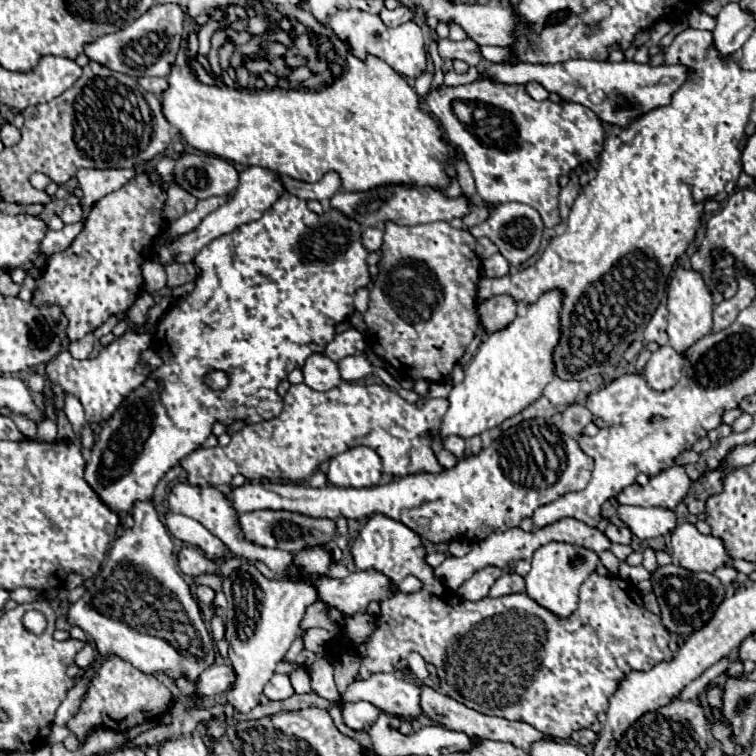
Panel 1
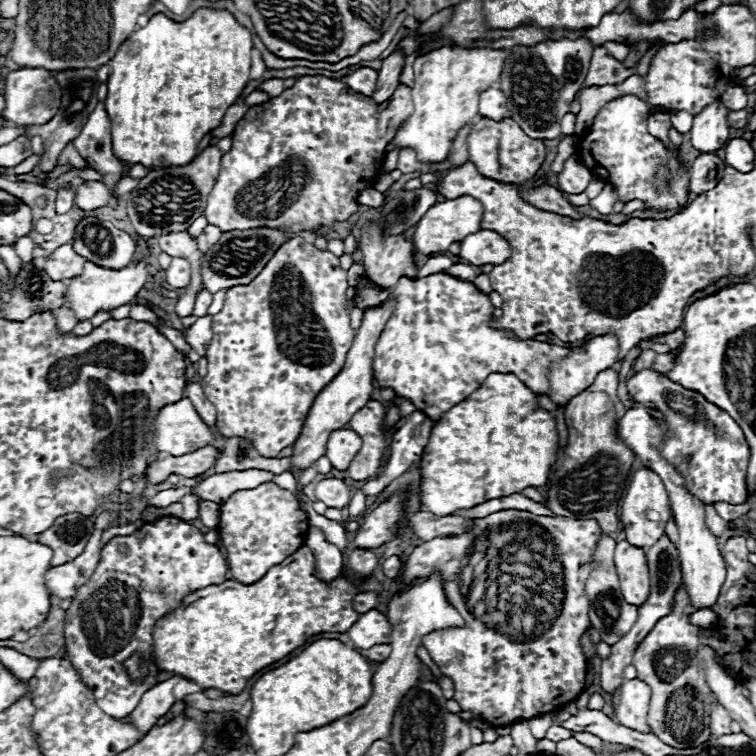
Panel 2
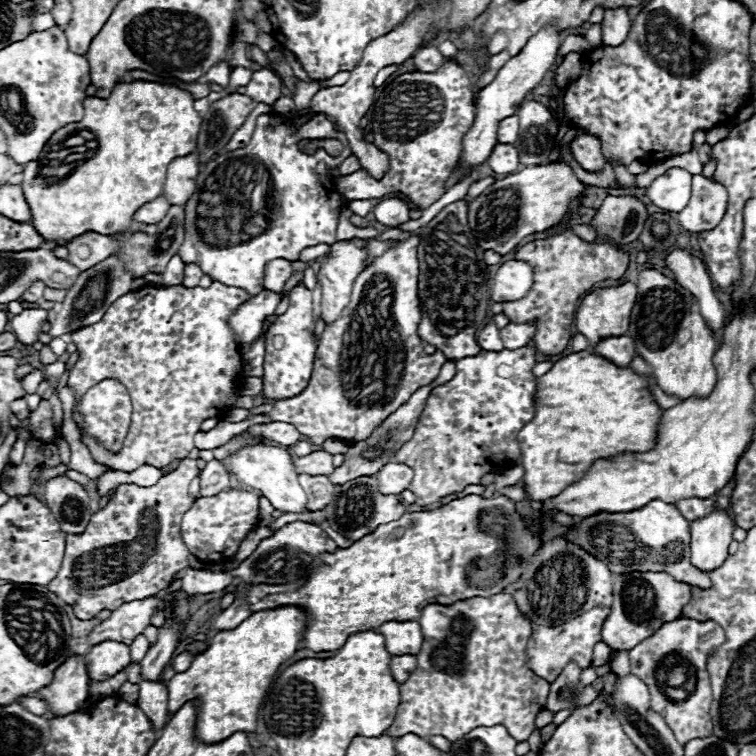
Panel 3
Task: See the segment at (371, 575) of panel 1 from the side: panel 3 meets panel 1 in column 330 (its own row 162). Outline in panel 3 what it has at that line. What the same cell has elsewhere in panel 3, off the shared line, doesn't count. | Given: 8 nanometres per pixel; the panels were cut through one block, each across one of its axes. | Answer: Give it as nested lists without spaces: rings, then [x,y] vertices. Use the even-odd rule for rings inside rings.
[[[580,134],[570,146],[574,146],[574,158],[584,170],[598,172],[604,168],[606,158],[602,154],[602,146],[600,146],[598,138],[588,136],[588,134]]]

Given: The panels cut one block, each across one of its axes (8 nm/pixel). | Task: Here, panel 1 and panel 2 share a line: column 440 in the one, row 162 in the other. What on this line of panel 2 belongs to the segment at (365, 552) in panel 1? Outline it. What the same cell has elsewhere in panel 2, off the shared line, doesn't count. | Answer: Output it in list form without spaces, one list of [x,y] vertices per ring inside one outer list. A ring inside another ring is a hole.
[[[630,94],[608,102],[580,142],[580,160],[586,166],[592,166],[596,176],[614,186],[618,202],[636,198],[654,212],[684,208],[690,196],[690,162],[668,154],[664,142],[648,134],[648,116],[650,108],[638,96]]]

